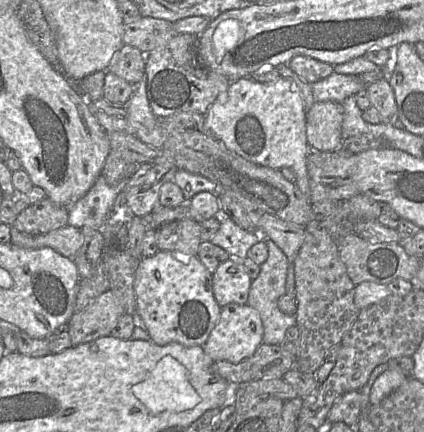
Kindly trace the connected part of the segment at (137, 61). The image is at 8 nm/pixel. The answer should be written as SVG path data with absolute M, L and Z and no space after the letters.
M124 44L114 55L108 69L125 81L136 84L145 72L146 57L138 48Z

